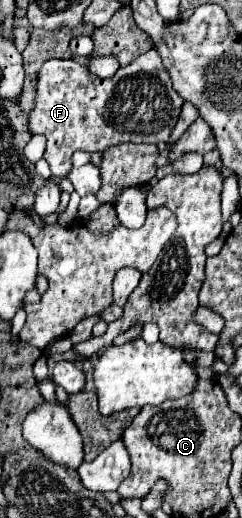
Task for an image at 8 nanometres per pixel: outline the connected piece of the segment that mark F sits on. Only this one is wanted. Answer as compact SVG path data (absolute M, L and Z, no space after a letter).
M156 50L138 56L126 68L118 68L110 78L98 78L76 60L48 60L36 74L36 98L34 108L28 114L28 128L30 134L46 136L44 158L50 164L52 176L62 178L72 170L72 154L76 150L106 150L122 142L166 142L180 116L182 104L184 100L172 88L170 74L162 66Z

